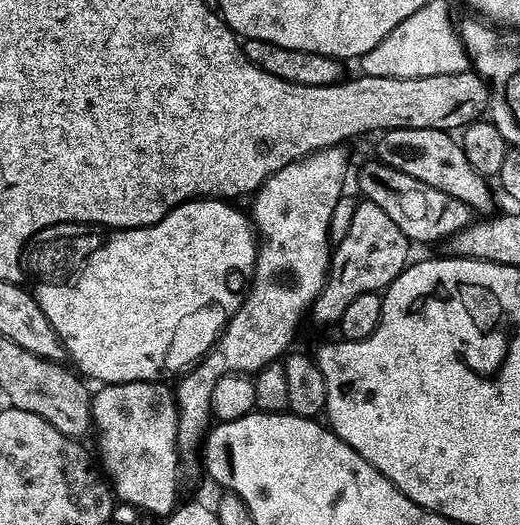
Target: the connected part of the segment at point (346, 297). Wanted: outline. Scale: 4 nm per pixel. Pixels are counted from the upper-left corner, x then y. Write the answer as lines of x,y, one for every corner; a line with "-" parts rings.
360,200
353,211
353,223
349,223
345,239
334,246
327,281
323,284
323,290
315,296
309,317
319,325
334,326
341,315
345,315
345,307
349,307
349,303
353,303
357,295
386,290
393,279
397,279
399,272
407,268
407,248
409,242
401,227
397,227
397,223
393,223
393,219
389,219
389,215
385,215
385,211
377,207
377,203

